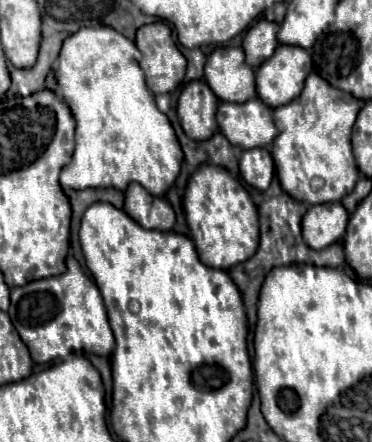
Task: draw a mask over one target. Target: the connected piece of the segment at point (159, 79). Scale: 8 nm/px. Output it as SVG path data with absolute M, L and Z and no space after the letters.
M152 22L136 32L136 46L144 60L140 62L146 84L154 94L174 92L186 72L186 58L172 40L170 26Z

